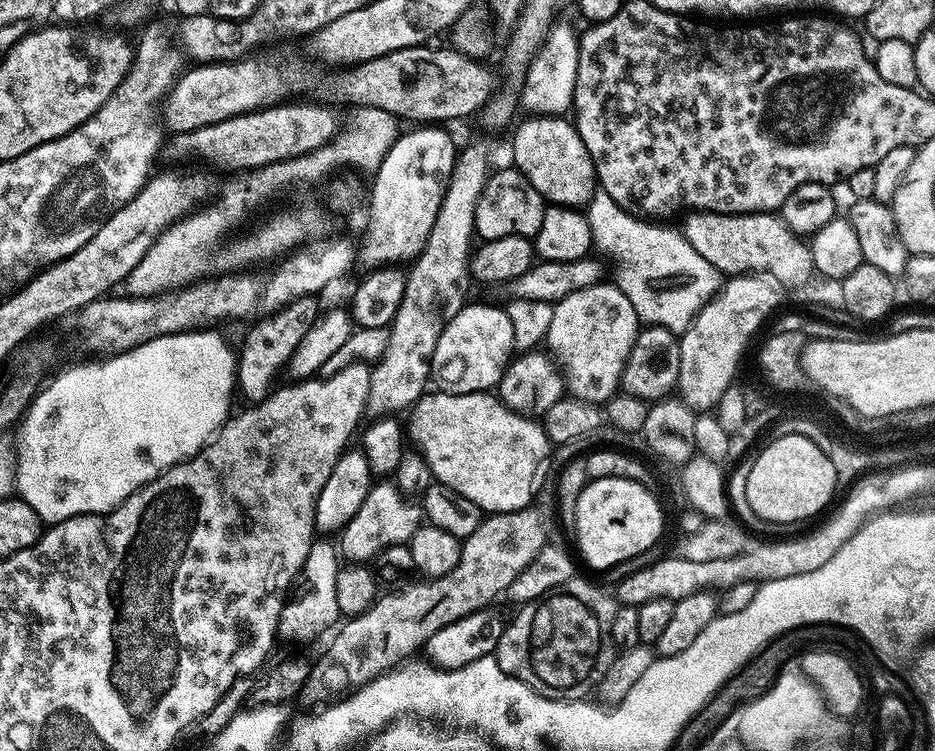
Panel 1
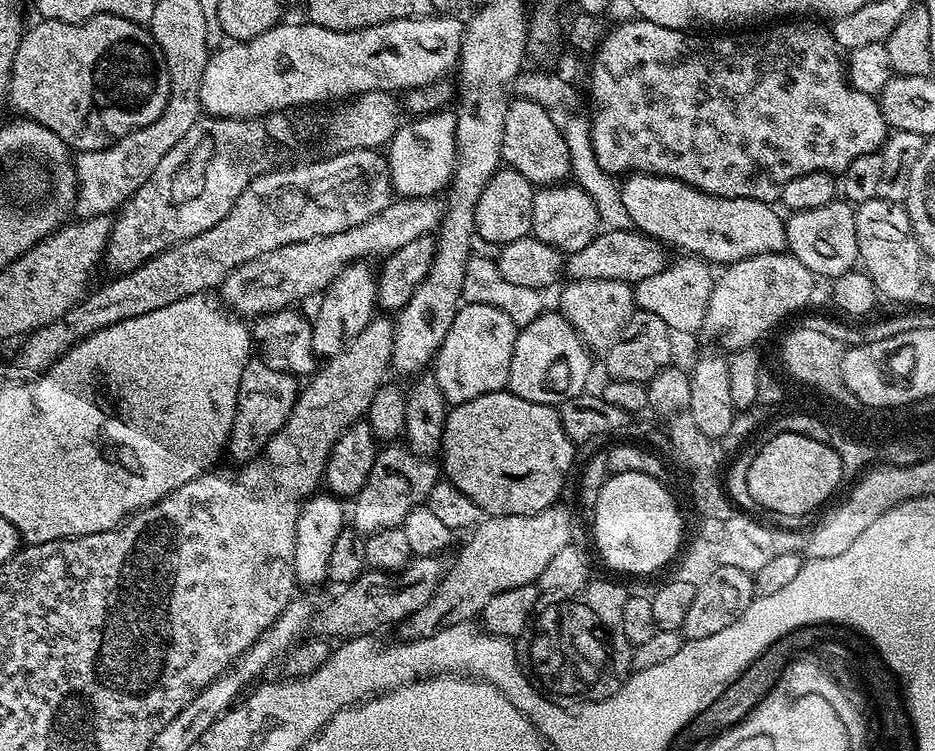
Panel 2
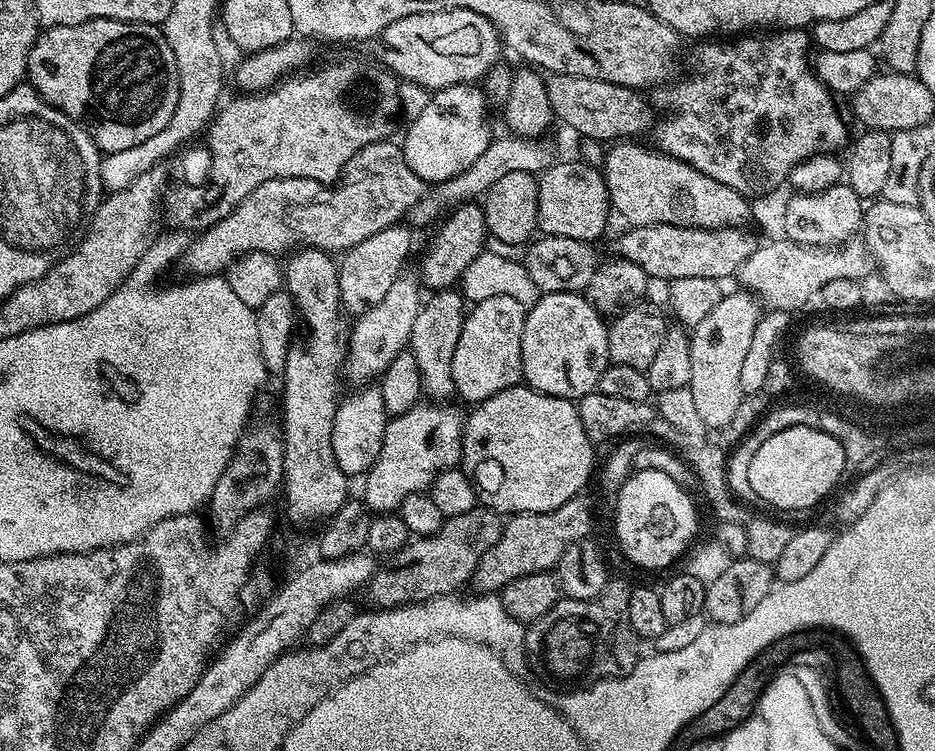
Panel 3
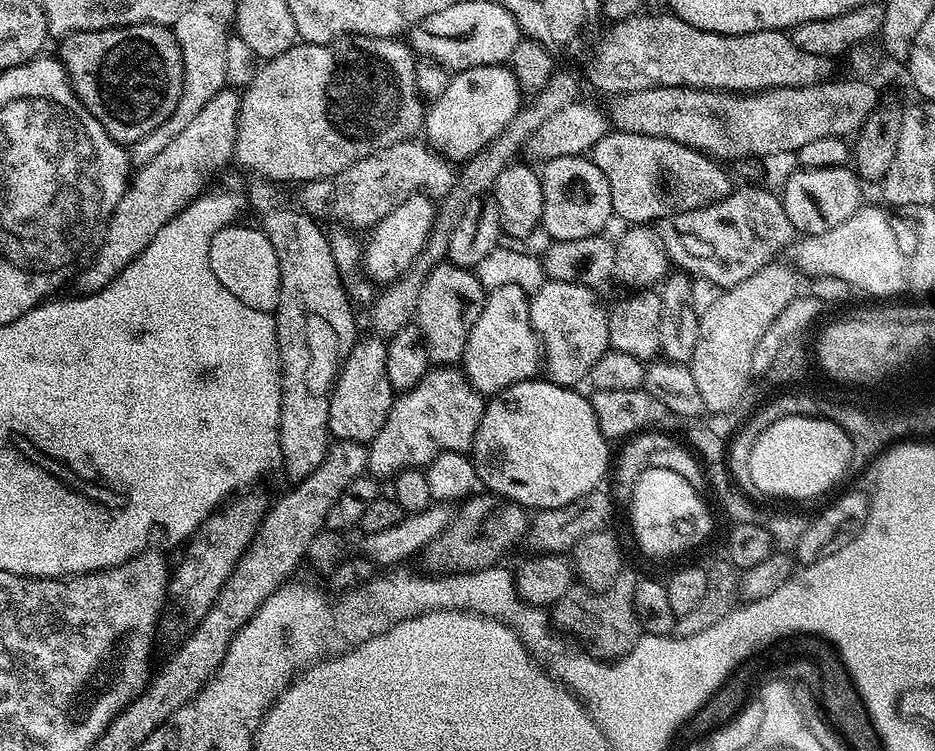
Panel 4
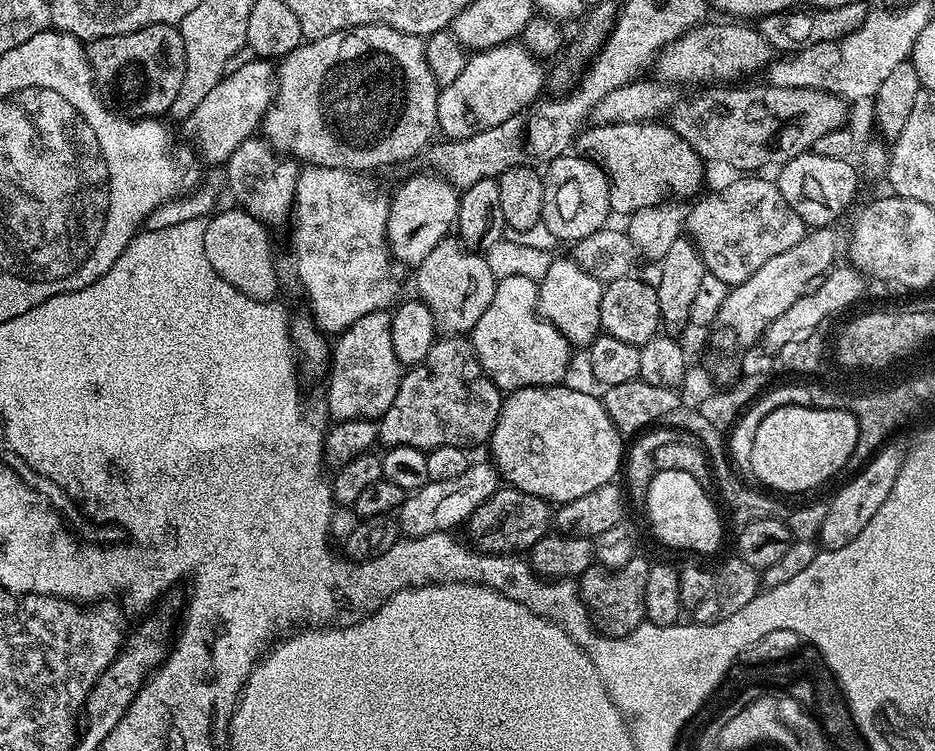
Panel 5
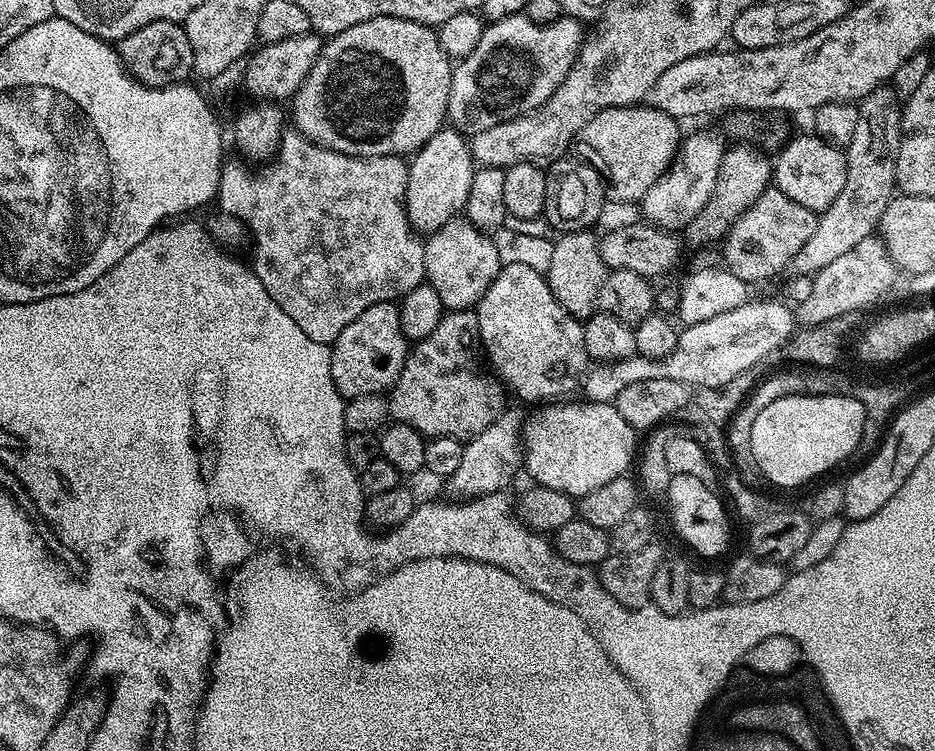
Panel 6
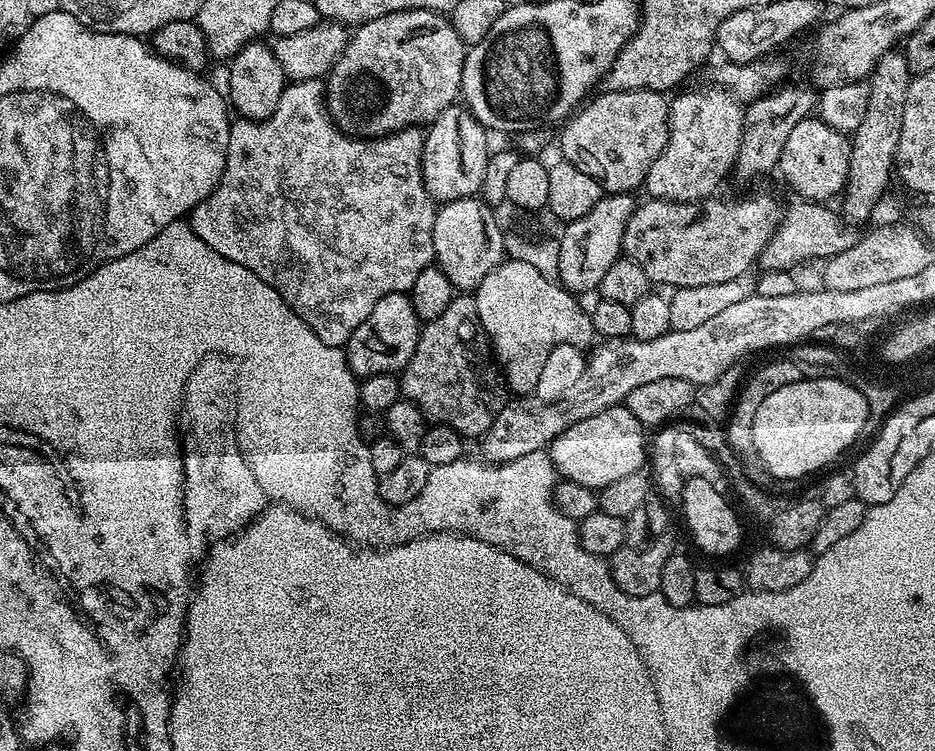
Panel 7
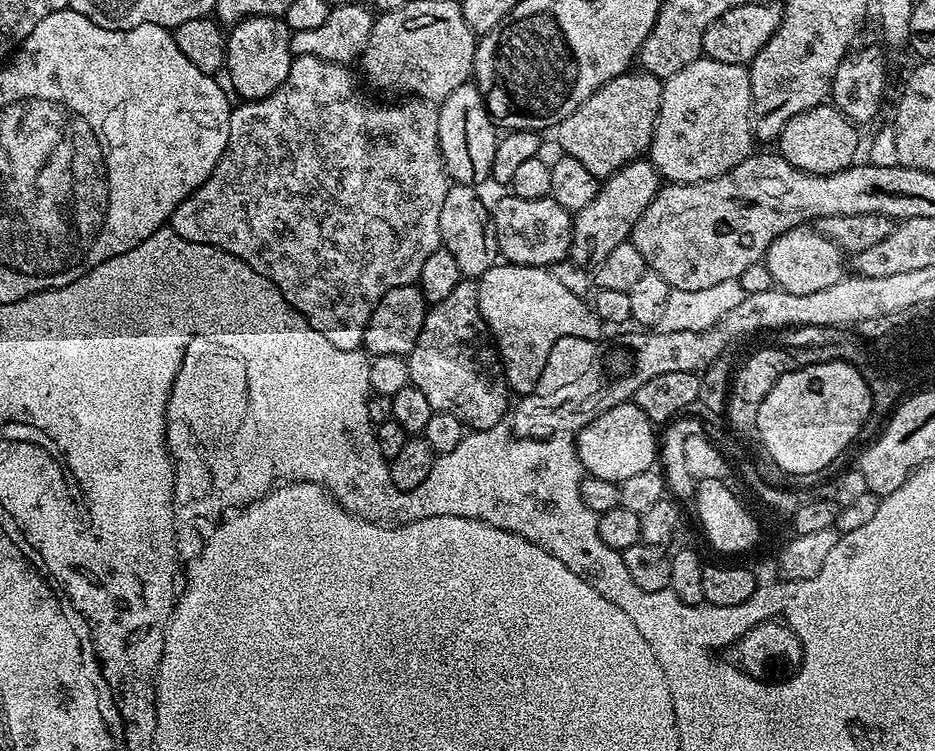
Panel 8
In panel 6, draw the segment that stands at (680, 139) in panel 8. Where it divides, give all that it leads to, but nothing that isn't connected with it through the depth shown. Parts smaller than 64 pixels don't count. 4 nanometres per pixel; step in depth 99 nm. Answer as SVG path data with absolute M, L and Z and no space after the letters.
M692 132L689 136L687 133L672 165L639 201L638 208L644 211L643 219L658 228L683 230L710 199L710 190L714 190L714 182L718 182L718 166L722 166L725 151L726 144L712 132Z

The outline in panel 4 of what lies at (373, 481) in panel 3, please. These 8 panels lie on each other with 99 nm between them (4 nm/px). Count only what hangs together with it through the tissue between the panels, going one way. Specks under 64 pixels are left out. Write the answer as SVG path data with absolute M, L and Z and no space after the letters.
M433 367L410 391L393 399L382 430L367 445L367 471L377 478L392 478L407 468L423 469L440 452L471 453L485 403L459 367Z

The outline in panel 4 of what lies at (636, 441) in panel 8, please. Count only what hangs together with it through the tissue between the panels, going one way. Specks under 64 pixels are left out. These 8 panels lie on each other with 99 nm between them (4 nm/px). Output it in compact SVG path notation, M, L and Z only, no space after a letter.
M537 378L527 380L526 382L518 382L506 390L497 392L495 396L491 397L491 399L485 403L482 422L476 431L476 437L472 443L470 455L472 457L472 465L476 468L477 481L479 481L489 493L492 493L493 496L500 496L504 500L512 500L527 510L539 510L541 508L566 506L566 502L574 502L578 498L582 498L582 494L597 491L597 489L603 485L600 483L603 482L604 475L608 476L610 472L608 448L610 448L610 442L604 437L602 430L598 430L598 418L594 418L592 402L587 395L583 396L580 390L576 388L563 388L562 385L555 384L553 380Z

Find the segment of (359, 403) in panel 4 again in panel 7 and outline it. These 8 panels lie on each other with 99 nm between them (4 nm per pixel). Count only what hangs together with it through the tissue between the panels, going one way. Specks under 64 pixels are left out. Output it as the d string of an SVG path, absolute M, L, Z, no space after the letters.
M391 292L386 298L378 298L374 310L350 334L346 345L346 355L350 370L358 378L373 376L374 374L399 373L410 362L414 350L418 346L418 338L422 321L412 305L411 295L403 292Z

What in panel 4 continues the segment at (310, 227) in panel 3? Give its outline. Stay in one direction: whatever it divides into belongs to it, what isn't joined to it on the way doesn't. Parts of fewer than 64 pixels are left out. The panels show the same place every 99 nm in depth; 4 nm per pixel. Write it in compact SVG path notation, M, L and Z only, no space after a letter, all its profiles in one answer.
M423 139L403 140L386 150L378 150L354 166L346 166L338 175L328 180L310 180L300 192L299 207L317 221L337 220L337 225L348 230L365 228L371 230L382 222L392 210L397 210L402 202L423 193L433 201L440 201L453 189L457 173L453 163L439 152L429 148Z

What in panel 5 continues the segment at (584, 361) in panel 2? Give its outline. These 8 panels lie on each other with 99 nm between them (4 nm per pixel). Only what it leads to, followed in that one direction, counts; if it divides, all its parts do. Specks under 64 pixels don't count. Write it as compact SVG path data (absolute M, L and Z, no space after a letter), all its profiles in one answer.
M557 259L538 282L538 287L540 289L538 302L541 316L549 320L567 338L569 344L587 346L601 335L600 307L602 306L604 284L598 278L586 274L586 270L582 270L582 266L578 266L576 260Z

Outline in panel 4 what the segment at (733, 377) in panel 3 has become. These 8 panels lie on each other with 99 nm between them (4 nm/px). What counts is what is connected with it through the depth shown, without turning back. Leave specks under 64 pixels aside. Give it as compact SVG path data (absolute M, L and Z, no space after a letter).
M780 263L762 266L762 270L750 274L746 282L738 282L738 286L723 289L718 299L710 305L710 310L699 313L698 342L694 342L690 367L705 413L730 410L749 391L748 379L752 380L754 376L751 370L754 346L761 341L770 322L801 291L802 282L800 286L801 277L797 269L787 263Z

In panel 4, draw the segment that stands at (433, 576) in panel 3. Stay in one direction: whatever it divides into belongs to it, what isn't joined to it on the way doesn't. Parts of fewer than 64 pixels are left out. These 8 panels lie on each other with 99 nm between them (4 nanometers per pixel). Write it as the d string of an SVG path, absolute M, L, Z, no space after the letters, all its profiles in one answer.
M478 492L463 501L453 513L451 522L423 550L423 569L432 574L477 572L497 565L512 546L525 539L530 527L527 509L512 500L504 500L489 492Z

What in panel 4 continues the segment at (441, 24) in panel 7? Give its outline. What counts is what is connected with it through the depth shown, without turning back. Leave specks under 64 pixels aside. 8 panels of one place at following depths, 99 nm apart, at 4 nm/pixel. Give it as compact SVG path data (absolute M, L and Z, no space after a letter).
M340 36L325 44L306 44L297 42L286 54L278 54L272 60L265 60L260 69L252 76L248 89L243 89L238 114L238 130L236 131L235 163L240 163L248 172L256 172L257 177L281 182L280 180L328 180L338 175L346 166L354 166L362 158L374 154L378 150L386 150L386 146L394 146L403 140L411 140L421 135L424 127L425 101L416 85L415 70L418 60L411 47L403 39L390 36Z

